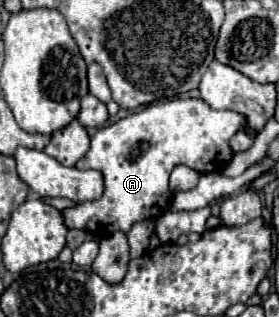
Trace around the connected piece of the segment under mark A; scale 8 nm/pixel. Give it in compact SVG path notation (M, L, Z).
M175 98L164 102L163 100L153 102L137 114L131 114L115 124L99 128L91 138L89 152L75 166L79 170L89 170L89 168L99 170L105 178L105 192L95 202L81 202L77 208L63 210L65 226L87 230L99 238L105 238L107 234L113 234L117 230L127 234L135 222L145 222L147 218L157 220L169 210L173 200L173 192L169 188L171 170L179 164L195 168L201 174L225 170L225 166L233 160L233 150L229 146L229 140L239 130L245 128L247 128L247 118L243 114L213 110L201 98Z

